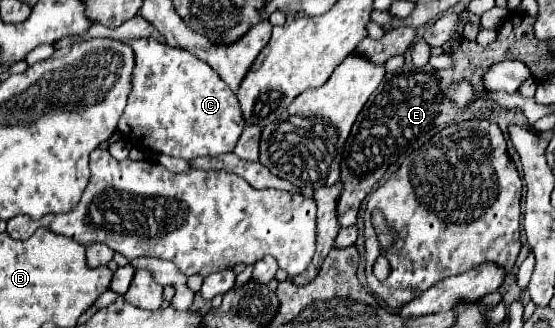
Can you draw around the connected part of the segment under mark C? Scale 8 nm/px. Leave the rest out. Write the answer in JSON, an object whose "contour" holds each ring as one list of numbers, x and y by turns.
{"contour":[[125,39,123,43,135,53,131,93,119,119,119,133,127,141,185,161,233,151,245,127,241,107,235,93,207,63,155,39]]}

